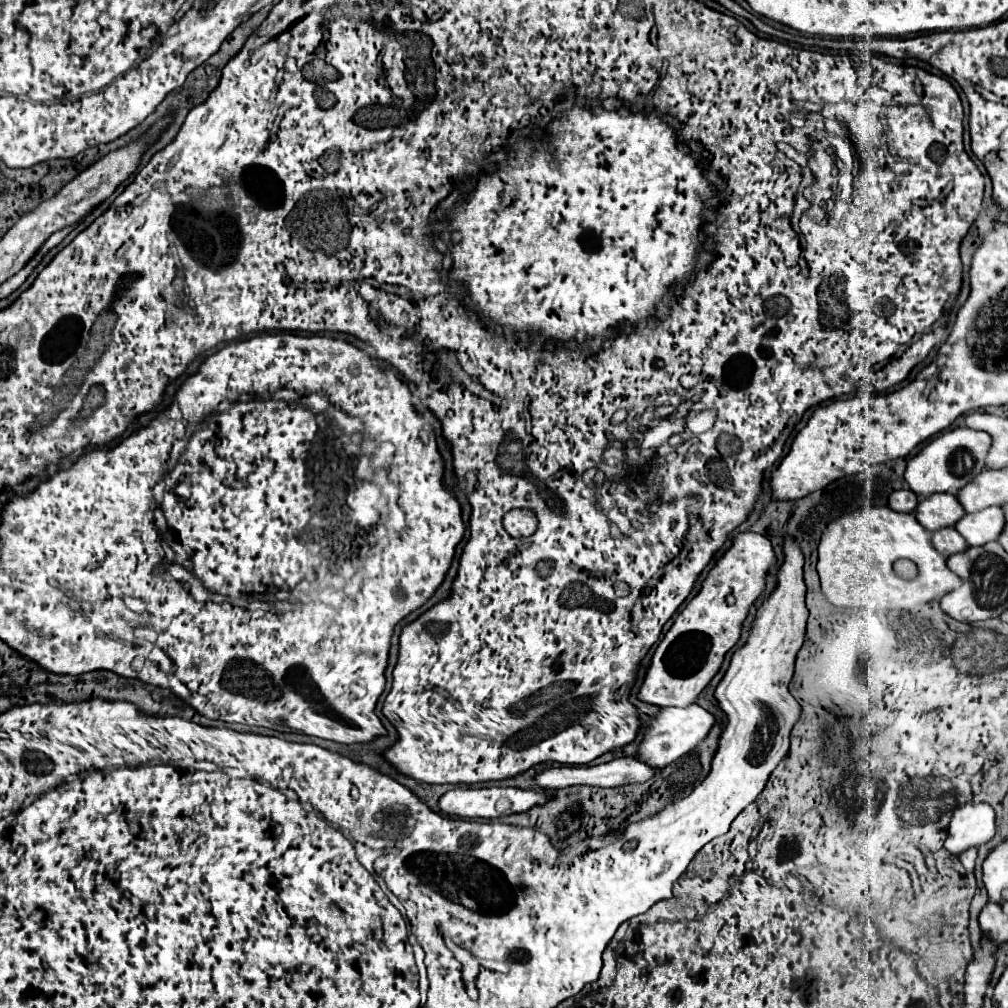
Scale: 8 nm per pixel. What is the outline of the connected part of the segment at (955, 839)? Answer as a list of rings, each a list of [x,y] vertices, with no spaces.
[[[968,803],[958,811],[954,811],[944,849],[950,855],[958,857],[966,849],[988,843],[994,837],[994,833],[996,833],[994,809],[986,803],[978,803],[978,805]]]

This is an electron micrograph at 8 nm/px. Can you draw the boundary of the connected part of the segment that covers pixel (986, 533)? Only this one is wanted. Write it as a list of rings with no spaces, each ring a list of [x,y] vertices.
[[[988,507],[974,515],[964,515],[956,523],[956,529],[970,545],[978,547],[990,541],[998,541],[1004,525],[1006,525],[1006,519],[1004,519],[1002,507]]]

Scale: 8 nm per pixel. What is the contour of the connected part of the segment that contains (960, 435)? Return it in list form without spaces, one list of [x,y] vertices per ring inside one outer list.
[[[956,427],[934,441],[930,441],[922,451],[918,451],[906,467],[904,479],[918,497],[928,497],[932,493],[952,493],[956,495],[966,483],[986,469],[986,455],[992,447],[992,437],[986,431],[976,431],[968,427]]]

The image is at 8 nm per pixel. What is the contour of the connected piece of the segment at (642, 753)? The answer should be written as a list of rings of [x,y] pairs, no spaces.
[[[692,703],[688,707],[666,707],[646,727],[646,733],[644,733],[638,757],[642,761],[650,763],[652,767],[664,769],[672,761],[676,761],[678,757],[694,751],[694,747],[698,747],[698,743],[702,743],[706,739],[706,735],[714,727],[714,723],[716,723],[716,717],[708,709],[700,707],[698,703]]]

